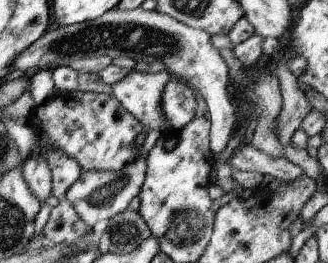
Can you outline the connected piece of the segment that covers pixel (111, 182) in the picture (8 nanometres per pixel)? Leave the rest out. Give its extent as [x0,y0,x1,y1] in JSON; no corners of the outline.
[65,131,159,228]

